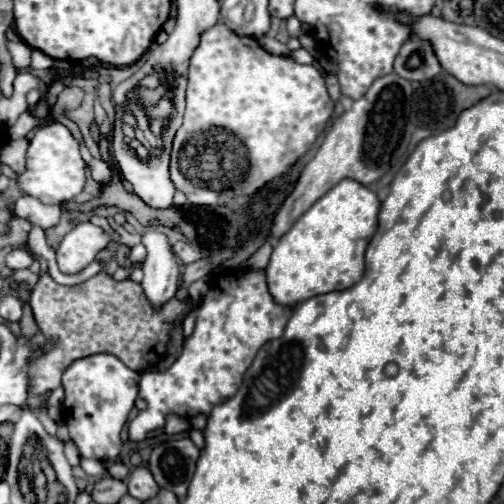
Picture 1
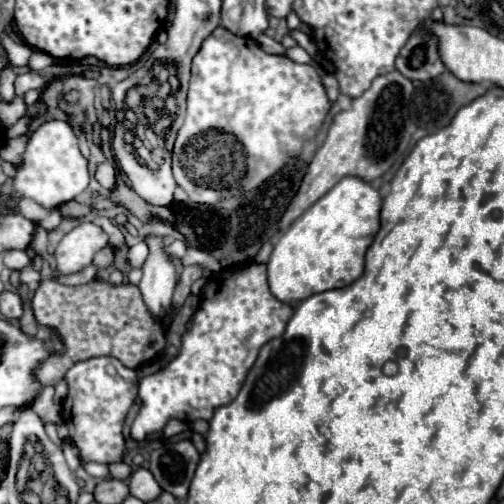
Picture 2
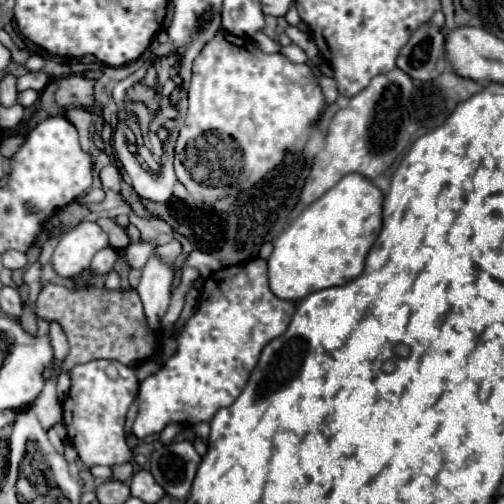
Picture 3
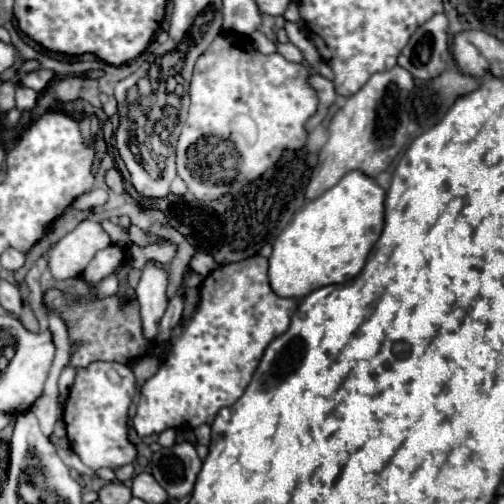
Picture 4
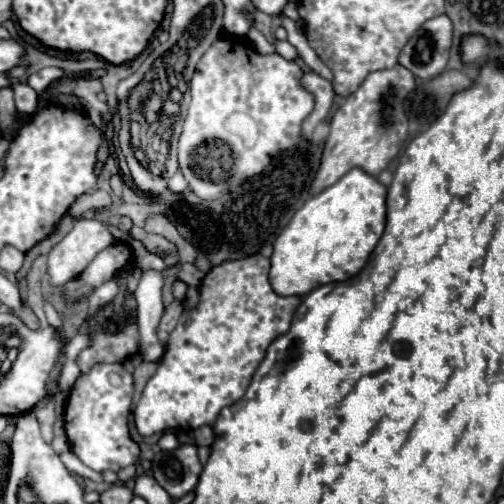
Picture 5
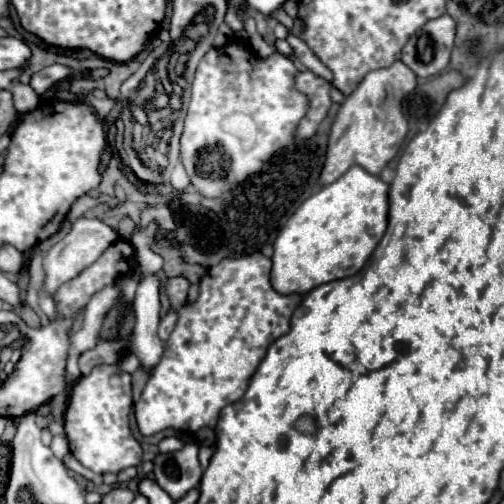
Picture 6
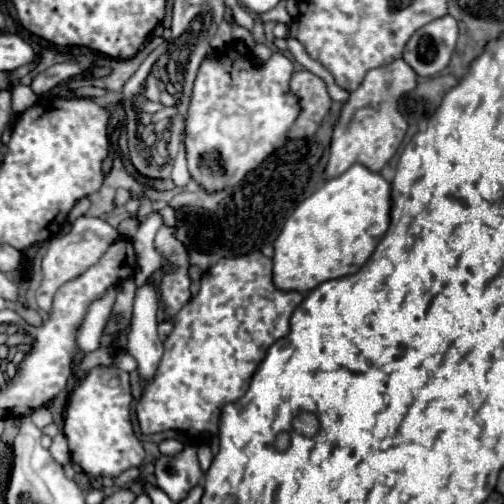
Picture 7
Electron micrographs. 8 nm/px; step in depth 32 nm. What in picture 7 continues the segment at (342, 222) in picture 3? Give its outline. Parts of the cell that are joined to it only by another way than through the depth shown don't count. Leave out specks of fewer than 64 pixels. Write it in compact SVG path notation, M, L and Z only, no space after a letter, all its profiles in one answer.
M354 164L344 174L326 180L312 196L308 196L286 220L282 232L274 240L274 284L280 290L308 292L318 284L348 274L356 274L372 256L376 244L382 240L390 226L390 182L380 172L368 170L364 164Z

